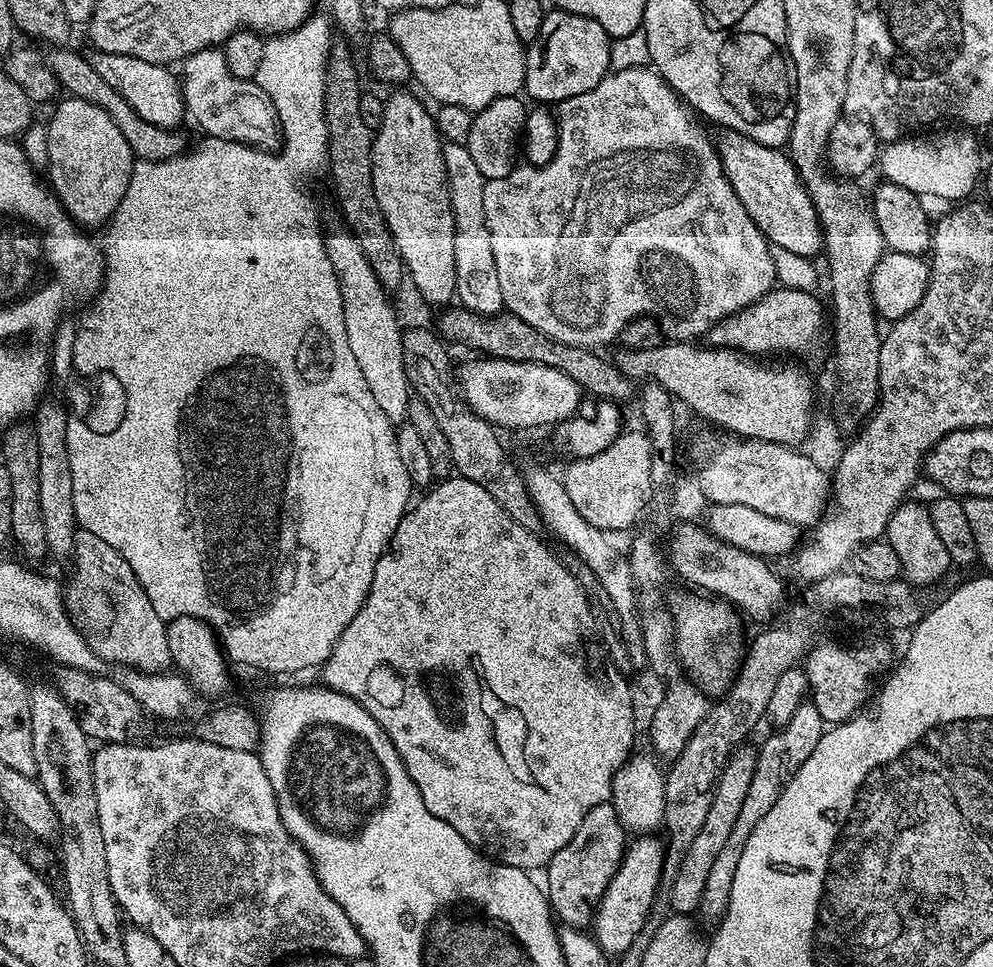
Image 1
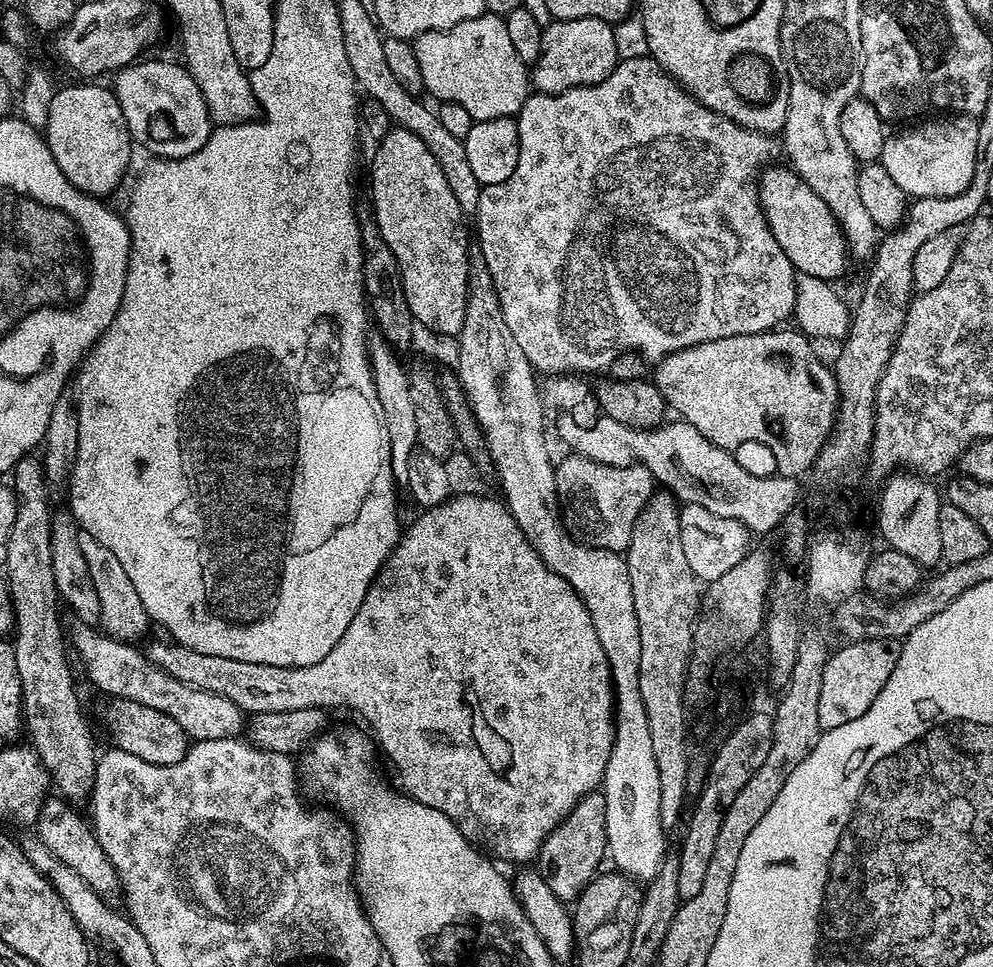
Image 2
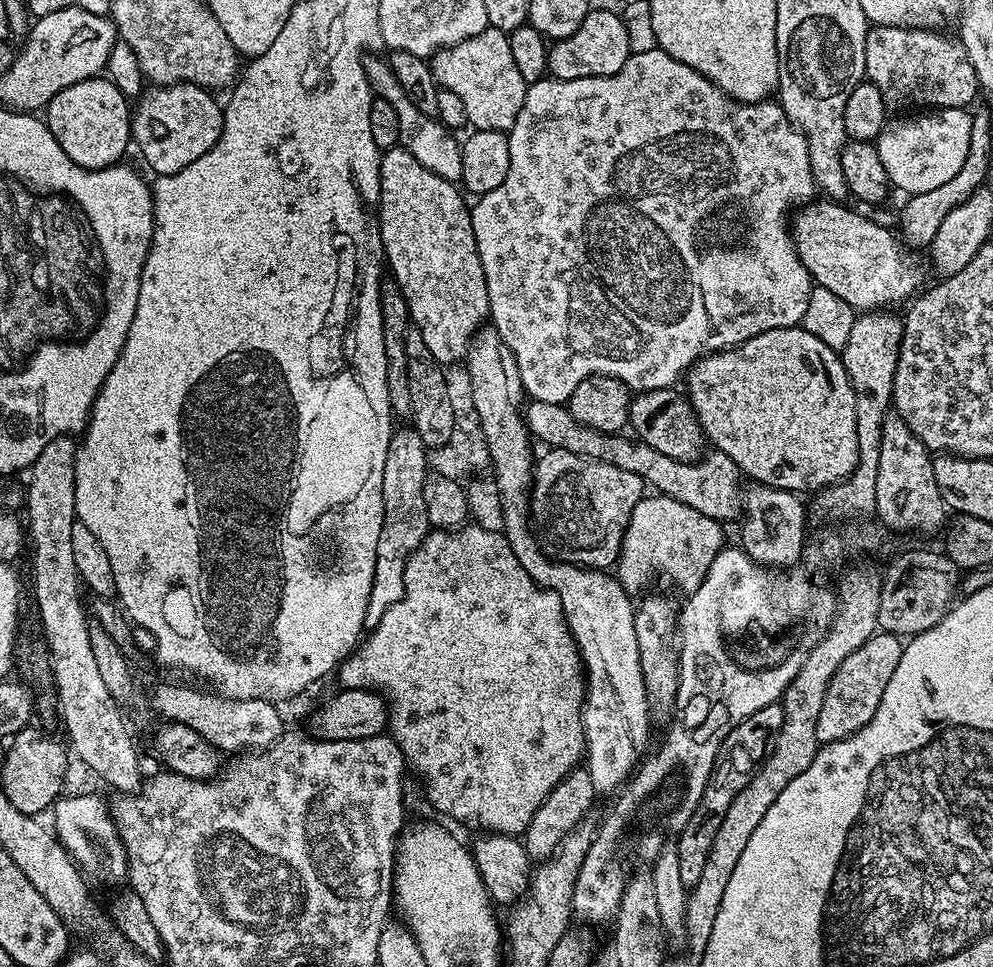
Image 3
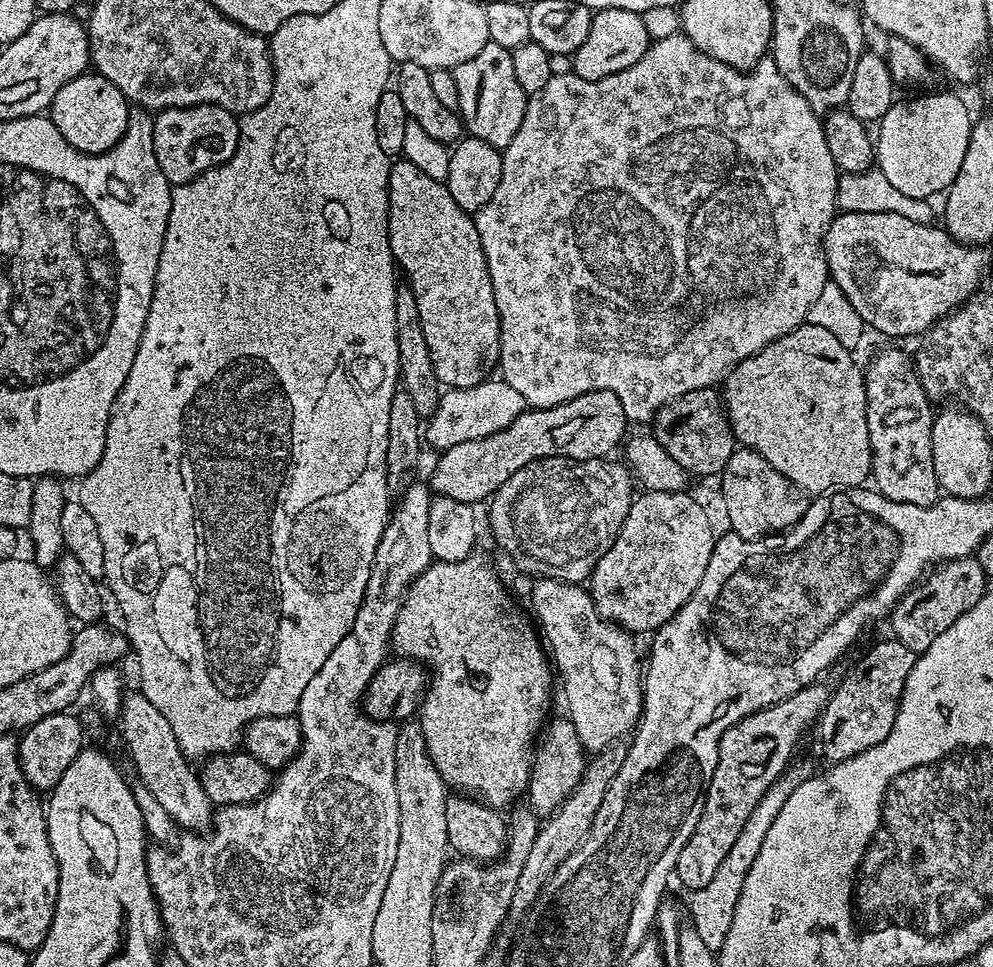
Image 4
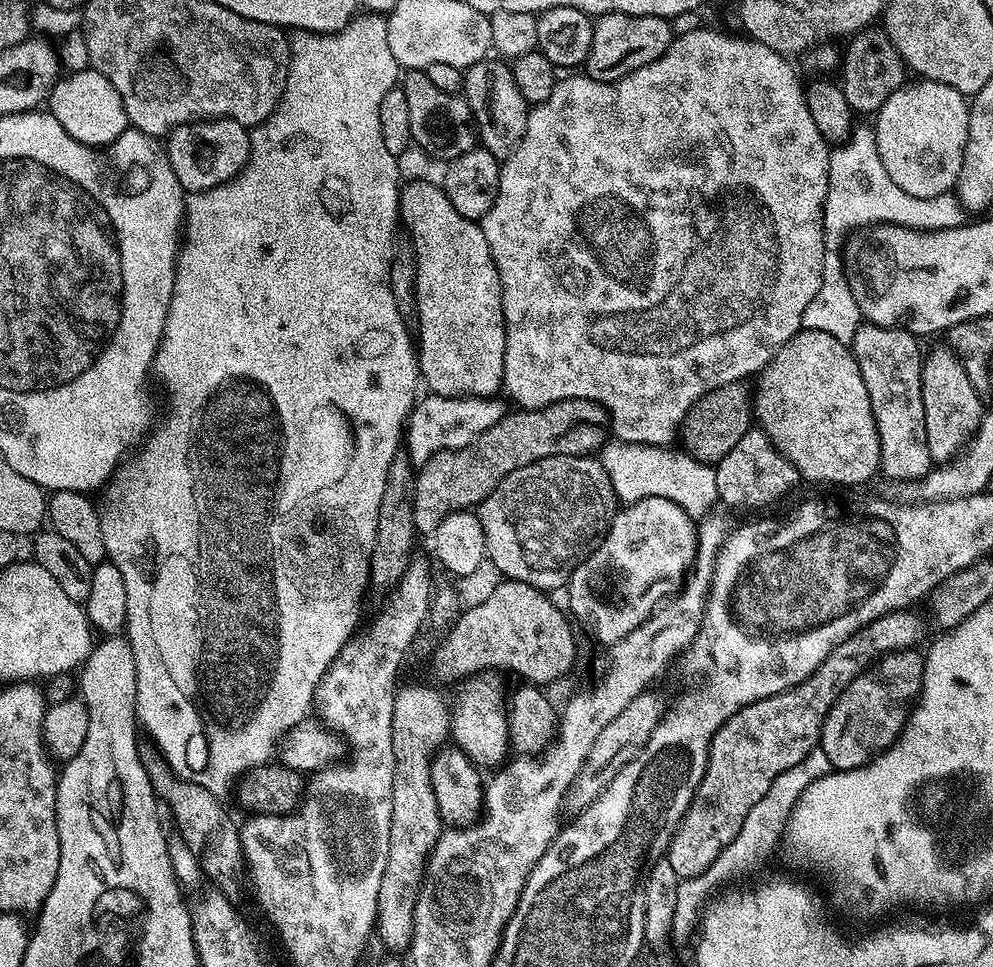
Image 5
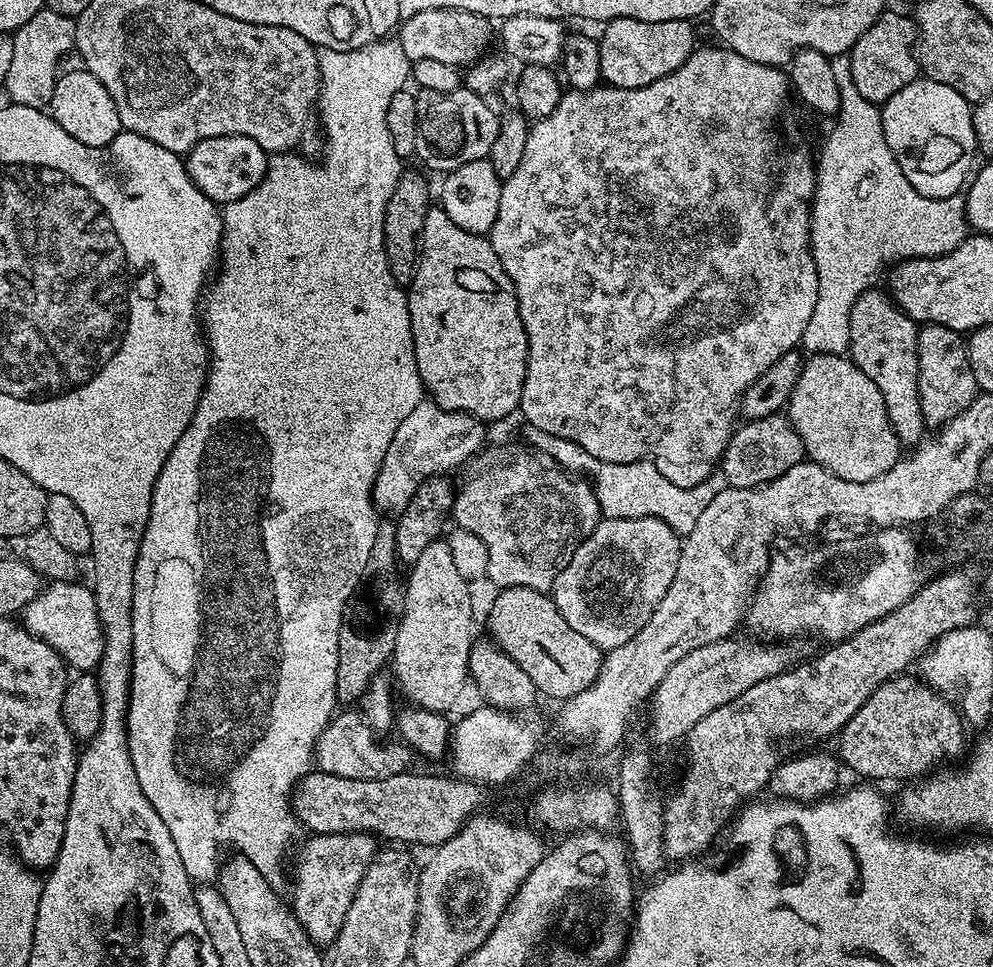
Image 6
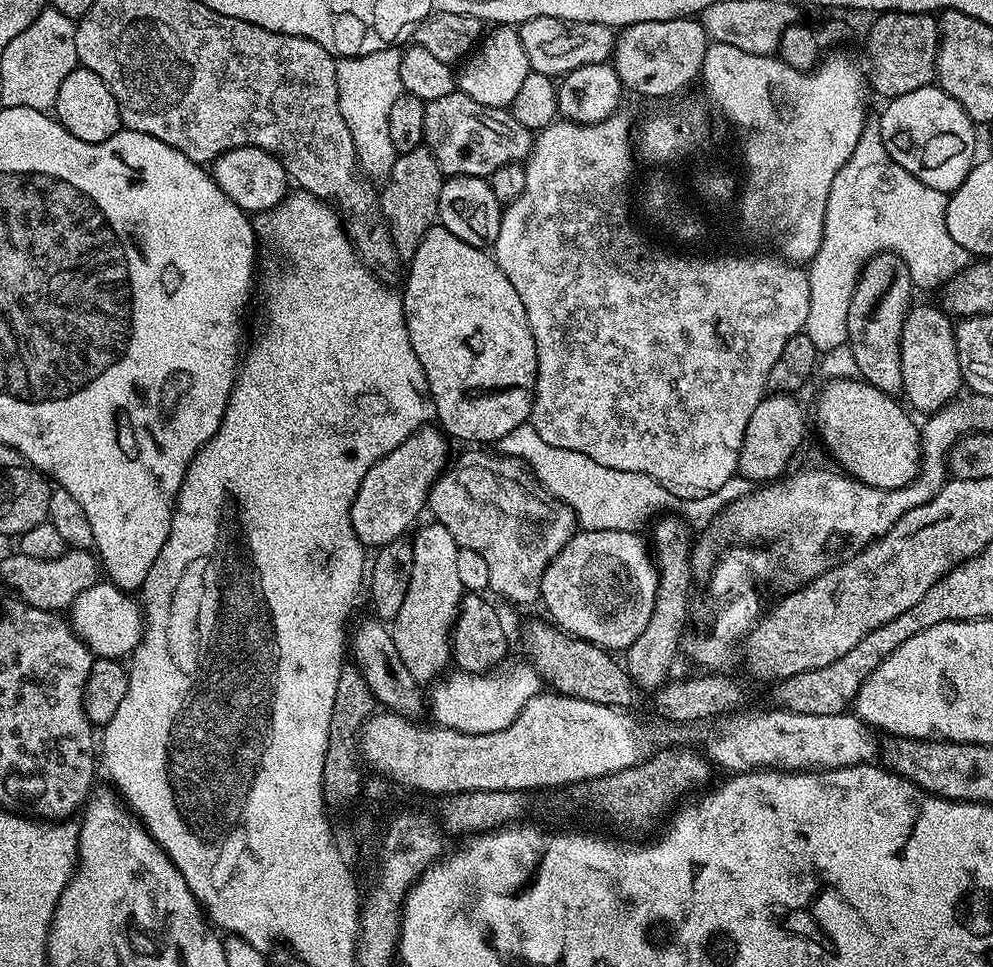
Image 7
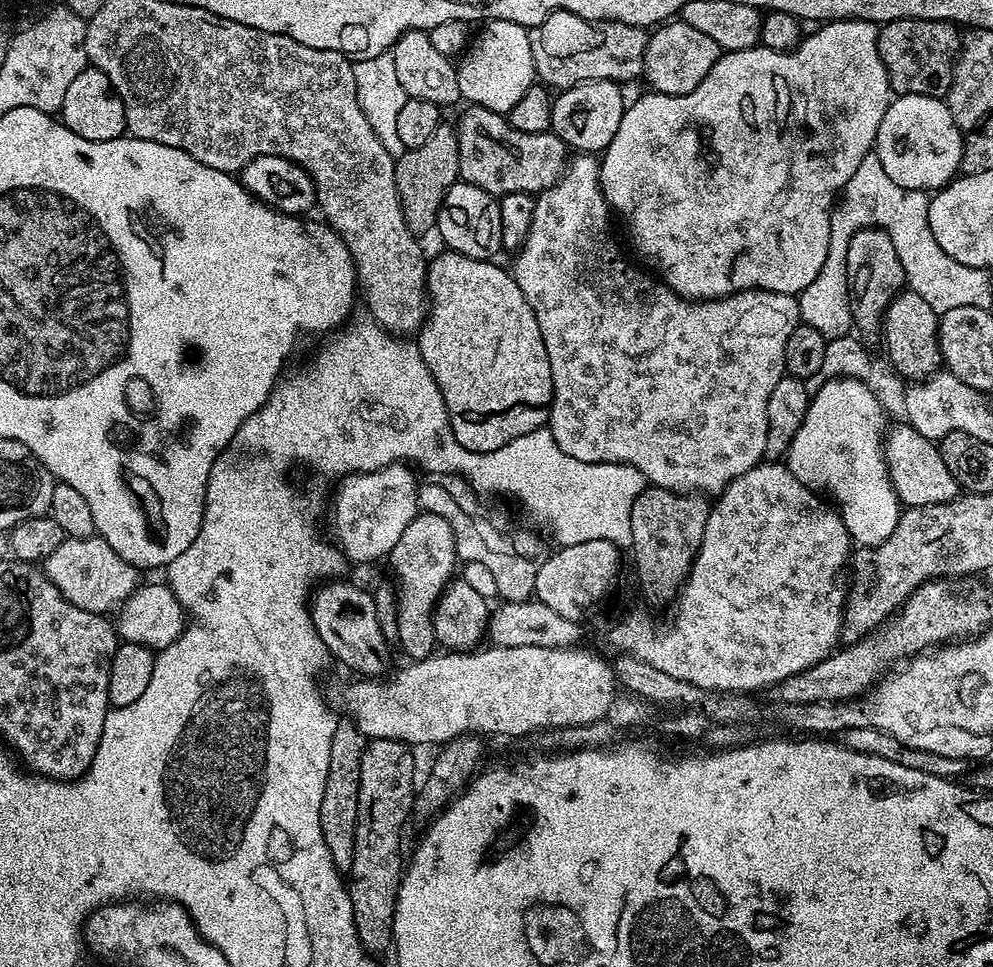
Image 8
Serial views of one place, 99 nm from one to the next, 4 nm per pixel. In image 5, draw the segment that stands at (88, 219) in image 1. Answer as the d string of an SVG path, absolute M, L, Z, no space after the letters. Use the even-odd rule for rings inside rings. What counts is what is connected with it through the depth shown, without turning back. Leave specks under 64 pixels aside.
M84 66L81 72L72 72L69 76L61 75L48 95L46 108L60 123L62 130L70 134L70 138L89 146L113 144L129 127L128 115L118 90L114 90L108 79L91 66Z

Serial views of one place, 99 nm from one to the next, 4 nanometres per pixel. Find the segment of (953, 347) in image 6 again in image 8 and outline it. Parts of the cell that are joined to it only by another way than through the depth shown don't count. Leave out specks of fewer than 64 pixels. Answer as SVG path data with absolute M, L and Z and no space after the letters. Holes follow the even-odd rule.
M901 290L890 302L882 325L884 348L889 362L896 367L898 375L905 376L905 381L919 382L941 371L940 340L936 336L939 325L937 309L923 291Z

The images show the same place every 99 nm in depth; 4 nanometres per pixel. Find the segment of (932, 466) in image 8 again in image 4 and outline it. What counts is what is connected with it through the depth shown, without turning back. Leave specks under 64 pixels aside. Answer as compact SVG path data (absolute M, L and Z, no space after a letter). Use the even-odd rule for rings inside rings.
M803 323L790 334L770 342L762 350L742 362L738 362L728 371L722 381L722 399L724 402L724 415L728 418L728 425L732 428L732 435L737 445L750 451L756 451L778 472L785 475L790 482L800 487L807 494L827 494L841 492L847 488L859 488L872 475L872 451L870 450L870 430L866 422L866 386L861 365L856 365L853 353L834 334L822 330L822 326Z

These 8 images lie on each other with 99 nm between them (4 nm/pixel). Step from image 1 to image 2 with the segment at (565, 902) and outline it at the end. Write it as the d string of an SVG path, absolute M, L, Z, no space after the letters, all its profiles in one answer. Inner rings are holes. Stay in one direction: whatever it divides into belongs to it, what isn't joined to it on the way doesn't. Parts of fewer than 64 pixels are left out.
M597 790L583 796L574 810L570 810L567 818L548 835L540 847L539 874L560 900L575 901L585 886L601 871L600 863L605 863L606 849L606 798L603 791Z

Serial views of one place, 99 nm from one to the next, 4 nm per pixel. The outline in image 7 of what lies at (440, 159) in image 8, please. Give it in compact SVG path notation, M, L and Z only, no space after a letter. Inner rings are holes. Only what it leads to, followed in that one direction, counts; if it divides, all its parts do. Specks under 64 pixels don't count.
M424 146L399 153L392 169L386 173L384 189L381 187L378 192L378 211L384 223L388 225L388 233L401 261L411 261L426 230L430 230L432 225L437 223L440 215L440 195L445 179L434 154Z

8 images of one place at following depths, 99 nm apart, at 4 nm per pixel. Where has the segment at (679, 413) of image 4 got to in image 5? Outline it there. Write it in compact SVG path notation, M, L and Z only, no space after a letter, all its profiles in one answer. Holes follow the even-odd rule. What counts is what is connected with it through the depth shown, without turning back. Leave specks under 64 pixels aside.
M737 382L715 388L706 393L684 417L682 425L683 451L693 456L699 464L717 465L730 450L741 441L742 436L754 424L754 400L747 383Z

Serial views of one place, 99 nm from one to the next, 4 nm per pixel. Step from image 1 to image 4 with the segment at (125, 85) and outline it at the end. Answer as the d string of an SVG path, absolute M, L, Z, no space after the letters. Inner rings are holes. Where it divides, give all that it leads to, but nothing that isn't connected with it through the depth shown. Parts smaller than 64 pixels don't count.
M195 104L189 108L164 108L152 122L154 154L169 184L185 184L207 168L217 168L236 152L240 141L240 121L217 104Z

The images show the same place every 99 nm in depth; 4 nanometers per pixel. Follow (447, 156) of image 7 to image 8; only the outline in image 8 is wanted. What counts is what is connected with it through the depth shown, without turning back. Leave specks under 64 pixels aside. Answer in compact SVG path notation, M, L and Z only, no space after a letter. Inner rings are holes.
M475 106L465 109L460 121L454 124L458 138L459 179L463 183L478 186L499 198L515 192L542 193L563 176L566 146L551 130L526 134L514 130L514 126L499 112Z

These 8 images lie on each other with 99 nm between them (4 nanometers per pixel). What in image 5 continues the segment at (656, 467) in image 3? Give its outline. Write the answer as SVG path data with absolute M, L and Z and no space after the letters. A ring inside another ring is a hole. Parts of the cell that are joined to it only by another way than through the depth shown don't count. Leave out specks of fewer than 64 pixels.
M428 394L413 407L406 421L406 455L413 465L425 464L431 456L445 448L461 448L478 434L490 430L506 414L496 398L478 396L437 396Z

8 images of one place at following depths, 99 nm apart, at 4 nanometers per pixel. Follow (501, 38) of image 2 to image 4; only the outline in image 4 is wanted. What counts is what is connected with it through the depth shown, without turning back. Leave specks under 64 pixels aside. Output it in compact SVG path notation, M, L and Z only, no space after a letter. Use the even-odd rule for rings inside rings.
M489 42L474 54L474 58L466 58L466 62L451 72L458 86L458 111L467 135L490 142L490 146L501 150L508 148L514 134L518 134L518 126L522 126L530 99L529 93L518 86L518 78L514 78L511 51Z

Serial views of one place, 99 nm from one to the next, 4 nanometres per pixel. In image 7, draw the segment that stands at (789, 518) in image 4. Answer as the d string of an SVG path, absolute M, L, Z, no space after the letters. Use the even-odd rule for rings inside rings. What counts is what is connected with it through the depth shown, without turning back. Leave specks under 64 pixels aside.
M789 393L765 395L750 416L746 434L743 435L739 452L737 473L754 484L765 484L778 480L787 473L787 466L804 440L806 420L797 397Z

